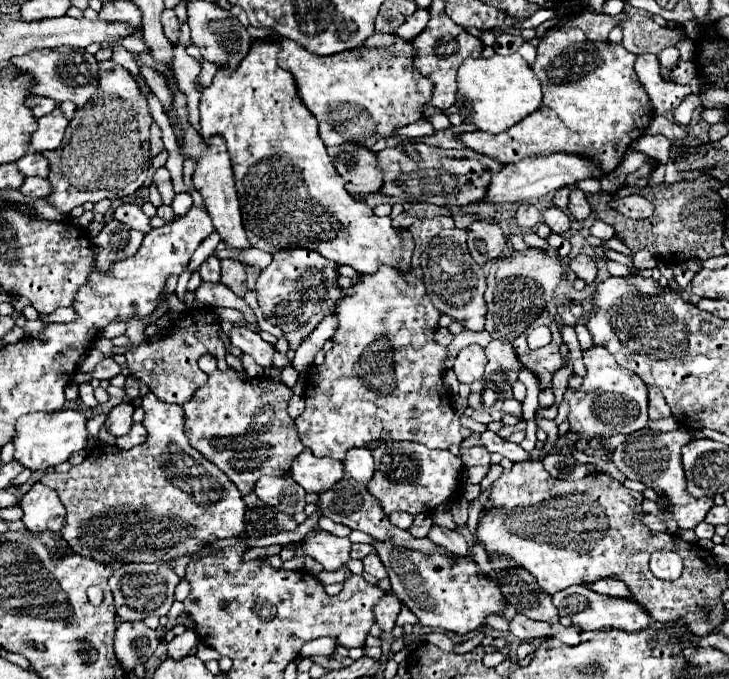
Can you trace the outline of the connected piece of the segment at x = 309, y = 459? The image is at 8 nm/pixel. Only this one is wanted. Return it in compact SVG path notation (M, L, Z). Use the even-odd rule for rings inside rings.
M304 448L300 456L292 462L290 478L294 478L306 492L324 492L344 476L344 466L340 460L316 458L310 448Z

